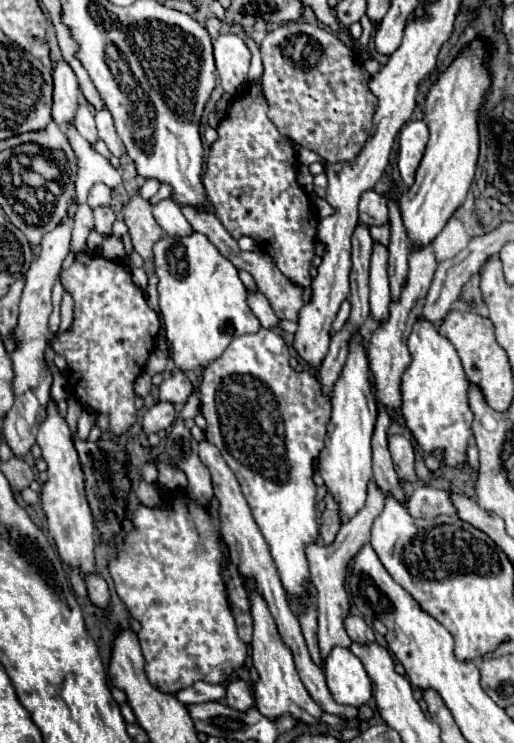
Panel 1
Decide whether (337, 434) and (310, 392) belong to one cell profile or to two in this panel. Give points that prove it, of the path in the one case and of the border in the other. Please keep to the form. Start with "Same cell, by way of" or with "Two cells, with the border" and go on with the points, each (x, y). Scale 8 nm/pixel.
Two cells, with the border (316, 471), (316, 462), (318, 460), (320, 451), (322, 451), (322, 449), (325, 447), (325, 438), (327, 437), (327, 426), (331, 419), (331, 396)

